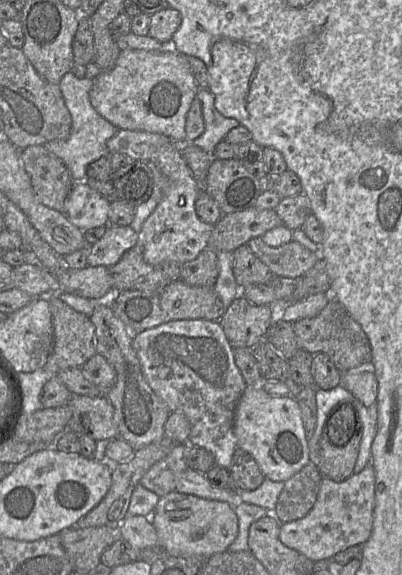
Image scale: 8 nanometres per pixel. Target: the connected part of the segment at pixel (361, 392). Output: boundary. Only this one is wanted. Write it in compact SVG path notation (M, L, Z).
M372 362L343 373L342 385L364 406L376 405L378 382Z

